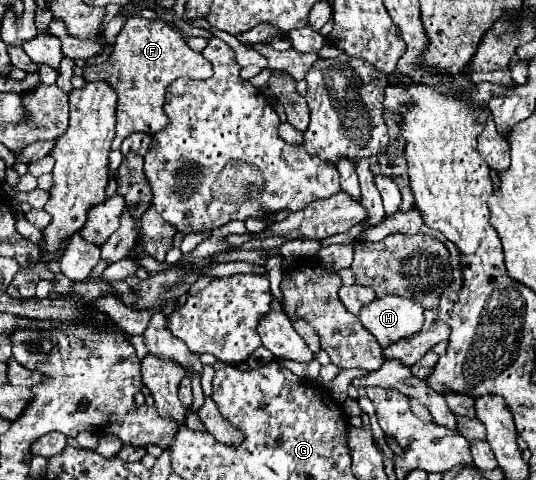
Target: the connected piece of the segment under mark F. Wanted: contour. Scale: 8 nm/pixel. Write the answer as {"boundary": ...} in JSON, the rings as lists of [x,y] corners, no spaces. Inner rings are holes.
{"boundary":[[[130,16],[116,38],[114,52],[102,64],[86,64],[84,80],[86,82],[108,82],[118,94],[116,110],[116,138],[112,150],[120,150],[120,144],[126,136],[134,132],[154,134],[160,128],[166,128],[164,114],[164,94],[170,82],[180,76],[190,76],[196,80],[206,80],[212,76],[210,62],[204,60],[200,52],[194,52],[182,38],[180,30],[166,24],[164,20],[146,20],[140,16]]]}

